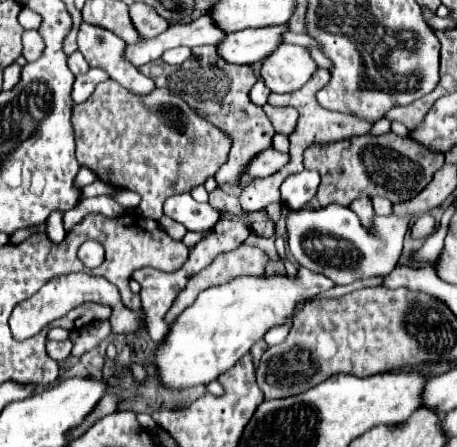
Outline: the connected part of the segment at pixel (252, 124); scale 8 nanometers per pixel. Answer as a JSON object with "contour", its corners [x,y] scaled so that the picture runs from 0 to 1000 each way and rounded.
{"contour":[[[444,101],[444,105],[422,105],[418,110],[427,123],[414,128],[400,145],[365,145],[352,132],[339,132],[330,141],[317,141],[300,150],[309,163],[330,172],[339,181],[339,195],[365,195],[374,208],[387,208],[435,262],[449,262],[466,280],[492,289],[505,311],[505,338],[497,365],[475,383],[470,405],[479,414],[488,409],[514,409],[523,405],[536,387],[536,369],[562,351],[562,342],[580,338],[597,320],[602,289],[589,275],[584,257],[567,235],[554,235],[545,226],[545,199],[562,181],[554,168],[554,154],[545,145],[505,145],[488,136],[470,101]]]}

